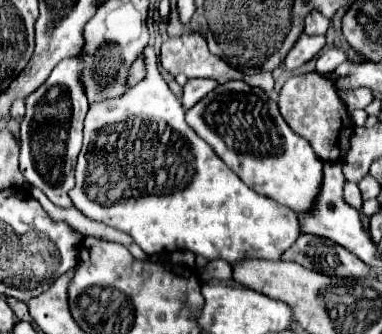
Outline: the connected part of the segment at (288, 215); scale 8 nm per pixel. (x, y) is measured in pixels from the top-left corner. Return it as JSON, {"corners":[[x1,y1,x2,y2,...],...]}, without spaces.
{"corners":[[146,55,146,69,148,69,146,77,136,87,128,89,124,95,90,105,90,111,88,111,86,123,84,123,84,145,82,145,82,151,78,155,78,165,76,165,76,187,70,191,70,199,72,199,74,207,78,207,84,215,88,215,94,221,102,221,110,227,116,227,116,229,128,233,134,239,134,243,150,255,174,253,174,251,192,251,192,253,202,255,210,261,212,259,226,259,228,263,236,263,236,261,252,259,252,255,254,255,254,259,278,261,280,255,302,233,298,215,292,209,286,209,286,207,278,205,276,201,270,201,270,197,262,197,262,195,254,193,246,183,242,183,242,179,238,175,234,175,232,169,228,169,228,165,214,153,214,149,206,141,202,141,202,137,198,137,194,133,194,129,188,127,188,123,184,121,184,107,180,105,180,101,176,101,176,95,170,91,170,87,166,85,162,75,158,73,158,67,148,65,148,55]]}

